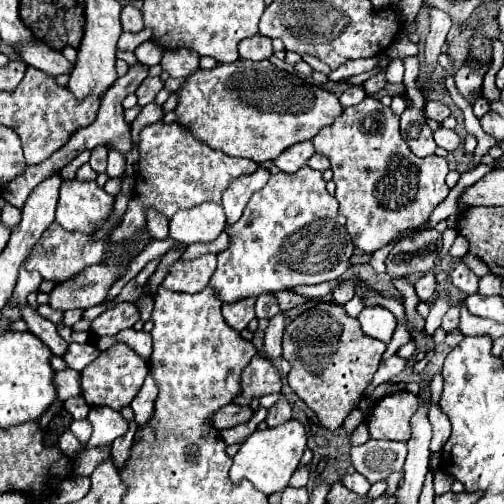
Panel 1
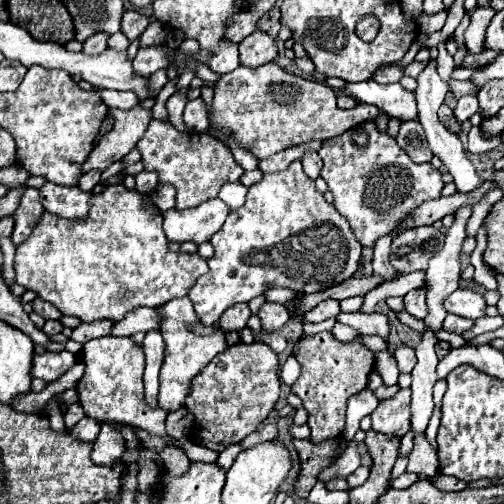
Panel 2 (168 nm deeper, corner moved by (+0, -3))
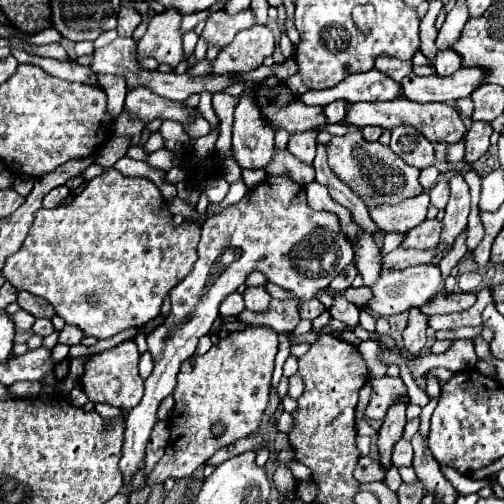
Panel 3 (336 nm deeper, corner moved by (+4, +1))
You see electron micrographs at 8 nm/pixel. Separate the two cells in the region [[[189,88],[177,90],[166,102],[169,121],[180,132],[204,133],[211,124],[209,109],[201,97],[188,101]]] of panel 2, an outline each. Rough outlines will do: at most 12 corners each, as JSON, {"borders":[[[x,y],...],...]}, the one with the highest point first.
{"borders":[[[177,90],[166,102],[169,121],[176,130],[187,131],[183,111],[188,90]],[[201,97],[183,111],[187,131],[207,132],[209,111]]]}

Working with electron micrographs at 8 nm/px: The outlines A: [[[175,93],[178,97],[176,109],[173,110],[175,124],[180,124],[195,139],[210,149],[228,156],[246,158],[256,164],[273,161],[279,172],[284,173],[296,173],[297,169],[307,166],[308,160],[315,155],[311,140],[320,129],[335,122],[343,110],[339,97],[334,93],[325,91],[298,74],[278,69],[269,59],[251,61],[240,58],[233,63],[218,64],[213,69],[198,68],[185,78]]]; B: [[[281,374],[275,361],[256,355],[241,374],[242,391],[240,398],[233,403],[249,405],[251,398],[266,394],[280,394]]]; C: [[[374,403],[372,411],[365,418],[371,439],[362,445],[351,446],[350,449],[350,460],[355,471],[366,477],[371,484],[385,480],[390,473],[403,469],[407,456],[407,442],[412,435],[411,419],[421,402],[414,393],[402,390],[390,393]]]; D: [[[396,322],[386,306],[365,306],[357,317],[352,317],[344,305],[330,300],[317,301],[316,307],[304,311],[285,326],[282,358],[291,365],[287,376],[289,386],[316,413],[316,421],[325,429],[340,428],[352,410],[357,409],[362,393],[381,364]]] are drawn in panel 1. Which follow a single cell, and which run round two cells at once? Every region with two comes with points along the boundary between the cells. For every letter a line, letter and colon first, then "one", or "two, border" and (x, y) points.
A: two, border (310, 140), (304, 139), (292, 144), (272, 160)
B: one
C: two, border (371, 438), (389, 440), (406, 442)
D: two, border (357, 317), (356, 320), (360, 327), (367, 334), (382, 340), (386, 344)

